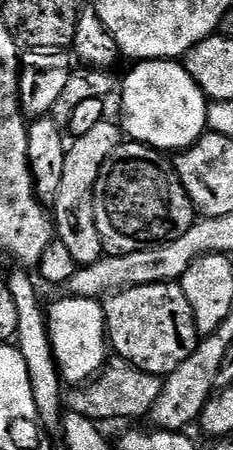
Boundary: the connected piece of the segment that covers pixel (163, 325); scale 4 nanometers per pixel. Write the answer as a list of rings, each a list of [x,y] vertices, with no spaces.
[[[178,282],[119,290],[105,299],[104,309],[109,349],[113,353],[115,350],[118,353],[115,355],[121,361],[131,362],[144,372],[165,376],[180,368],[180,364],[184,364],[184,360],[196,352],[200,335],[192,304],[188,304],[188,296],[184,296]]]

